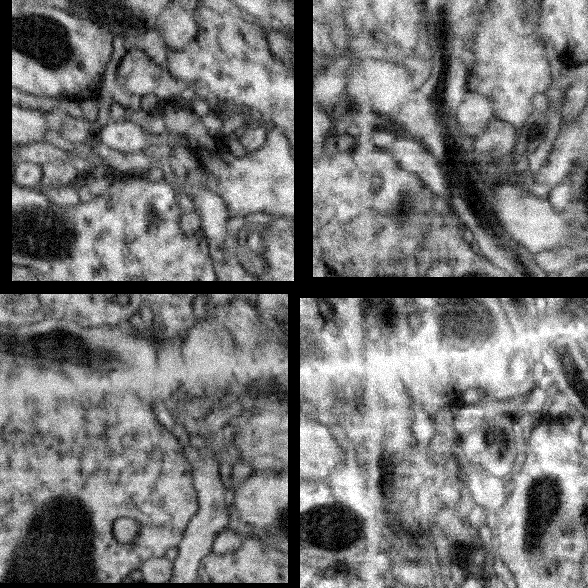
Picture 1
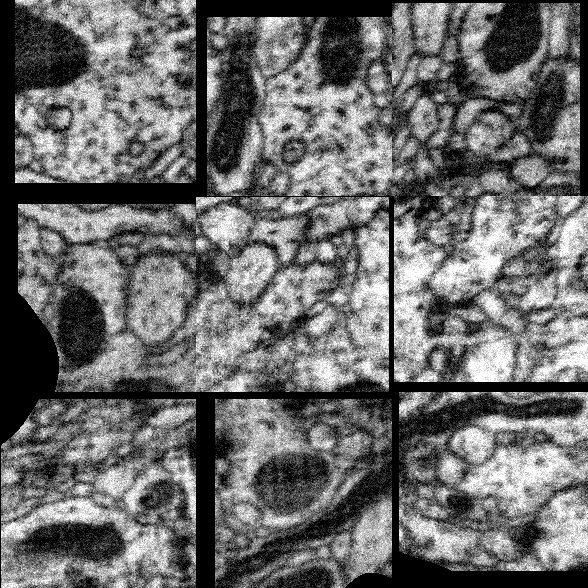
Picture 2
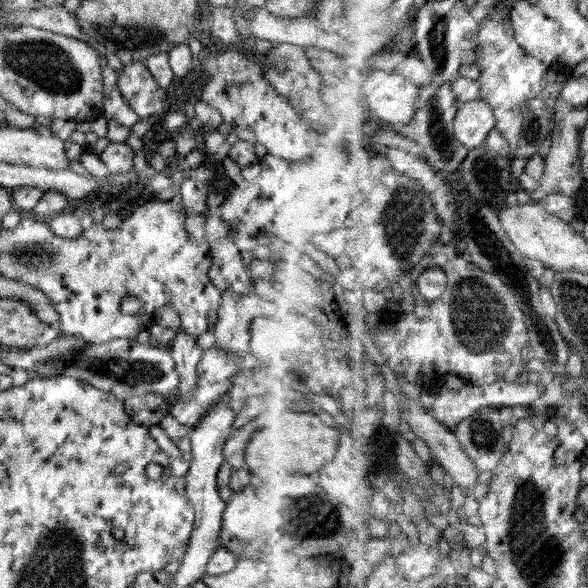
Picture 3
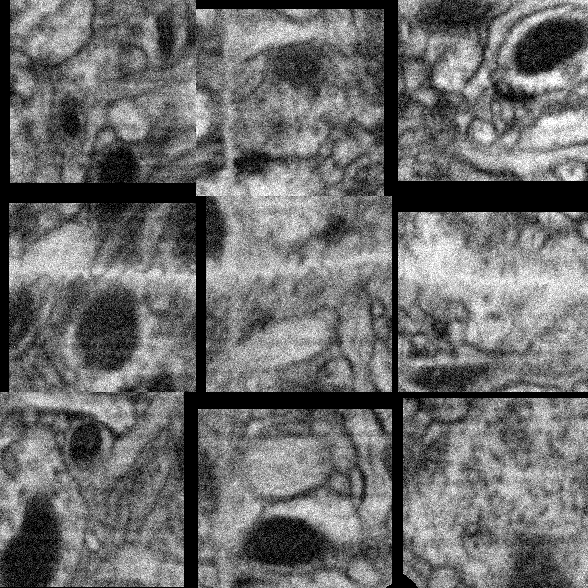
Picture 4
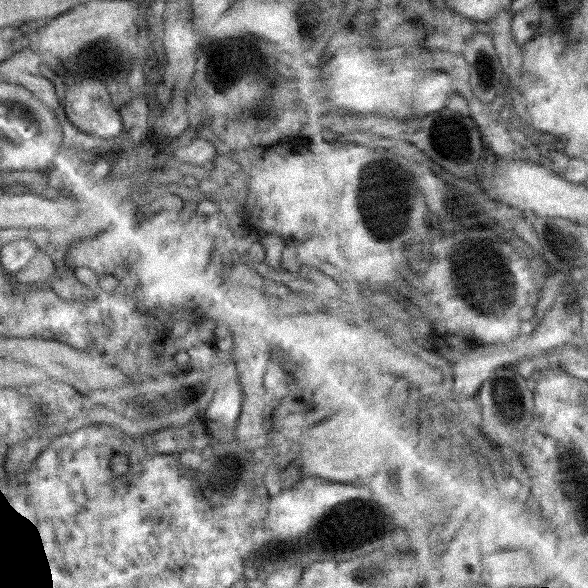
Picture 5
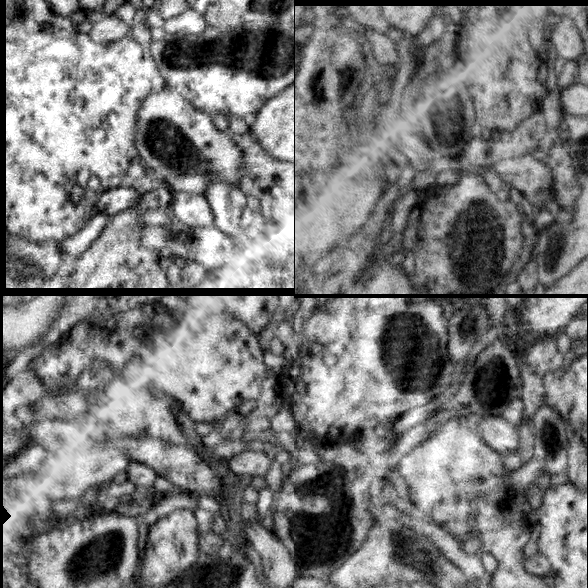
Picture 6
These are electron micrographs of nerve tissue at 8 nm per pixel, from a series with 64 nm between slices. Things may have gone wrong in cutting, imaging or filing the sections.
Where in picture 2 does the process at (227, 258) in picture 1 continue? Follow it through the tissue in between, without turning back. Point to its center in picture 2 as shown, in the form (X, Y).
(286, 234)

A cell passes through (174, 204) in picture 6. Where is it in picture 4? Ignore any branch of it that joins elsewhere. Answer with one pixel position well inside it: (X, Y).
(383, 370)

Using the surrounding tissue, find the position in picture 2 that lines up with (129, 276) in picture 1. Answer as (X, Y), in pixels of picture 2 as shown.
(303, 144)

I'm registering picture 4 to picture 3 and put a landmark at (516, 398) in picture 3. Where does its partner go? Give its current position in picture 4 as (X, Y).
(53, 403)

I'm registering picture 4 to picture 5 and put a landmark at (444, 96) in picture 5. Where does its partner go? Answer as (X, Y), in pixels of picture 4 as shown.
(114, 128)

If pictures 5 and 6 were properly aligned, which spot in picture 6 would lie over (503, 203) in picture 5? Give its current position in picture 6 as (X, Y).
(517, 305)

